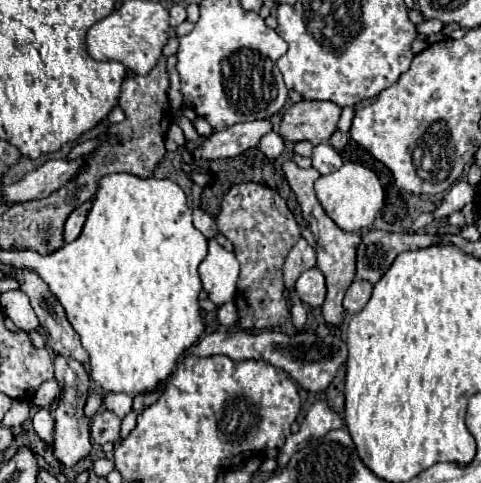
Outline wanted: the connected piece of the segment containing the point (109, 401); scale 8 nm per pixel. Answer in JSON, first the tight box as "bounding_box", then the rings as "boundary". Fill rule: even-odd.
{"bounding_box":[104,393,132,419],"boundary":[[[108,393],[108,395],[104,395],[104,405],[122,419],[126,413],[132,411],[132,395]]]}

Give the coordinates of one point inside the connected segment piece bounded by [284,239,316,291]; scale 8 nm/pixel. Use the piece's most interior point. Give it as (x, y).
(301, 257)

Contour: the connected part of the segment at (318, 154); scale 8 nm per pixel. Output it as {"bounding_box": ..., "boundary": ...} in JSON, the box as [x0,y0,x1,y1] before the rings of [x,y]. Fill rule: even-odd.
{"bounding_box":[312,143,342,175],"boundary":[[[320,143],[312,151],[312,167],[318,169],[322,175],[338,171],[342,167],[342,157],[330,143]]]}

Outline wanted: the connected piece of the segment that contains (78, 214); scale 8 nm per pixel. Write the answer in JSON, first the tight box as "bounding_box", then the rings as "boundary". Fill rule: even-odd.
{"bounding_box":[64,201,92,243],"boundary":[[[86,201],[86,203],[82,203],[80,207],[76,207],[76,209],[68,215],[68,219],[66,219],[66,223],[64,223],[64,243],[72,243],[72,241],[80,235],[90,207],[92,207],[92,201]]]}

